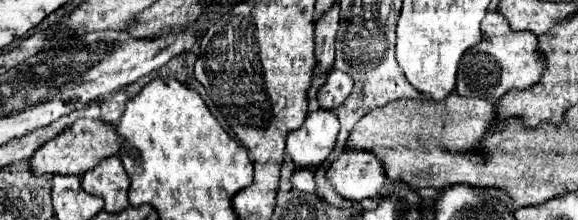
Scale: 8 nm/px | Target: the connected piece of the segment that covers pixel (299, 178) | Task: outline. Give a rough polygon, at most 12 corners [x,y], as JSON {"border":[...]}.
{"border":[[313,172],[293,174],[293,186],[307,194],[317,192]]}

